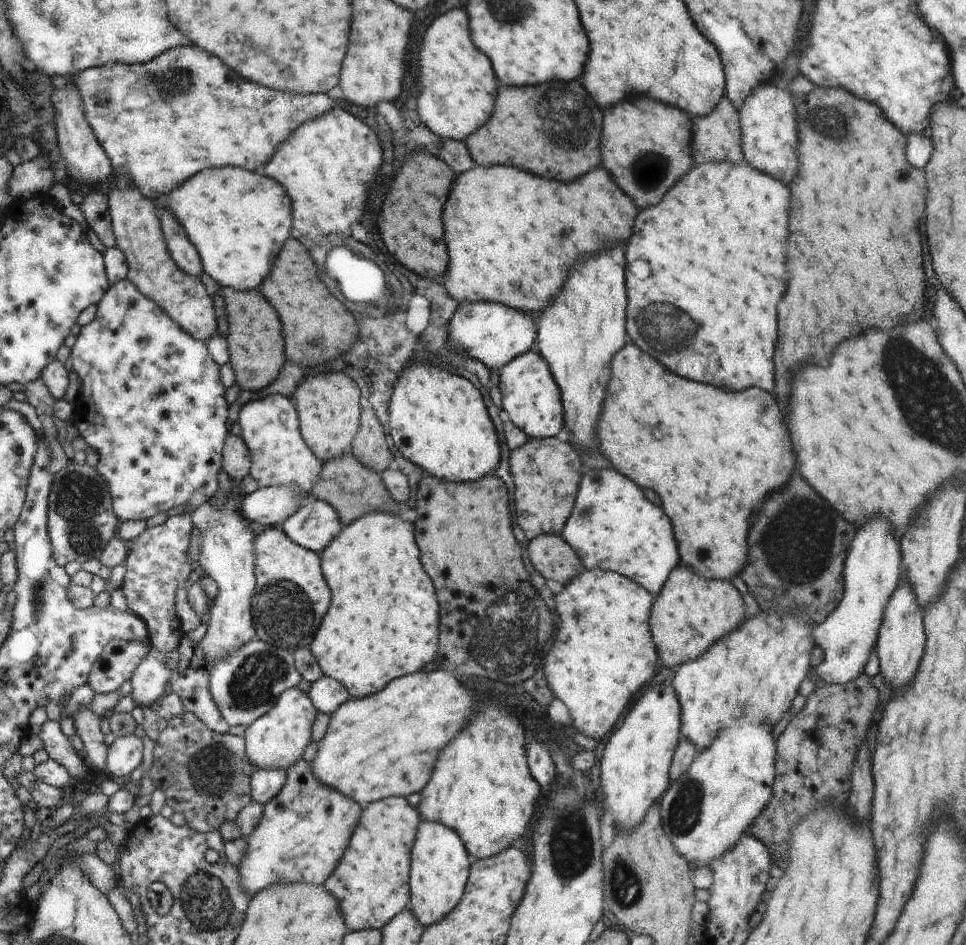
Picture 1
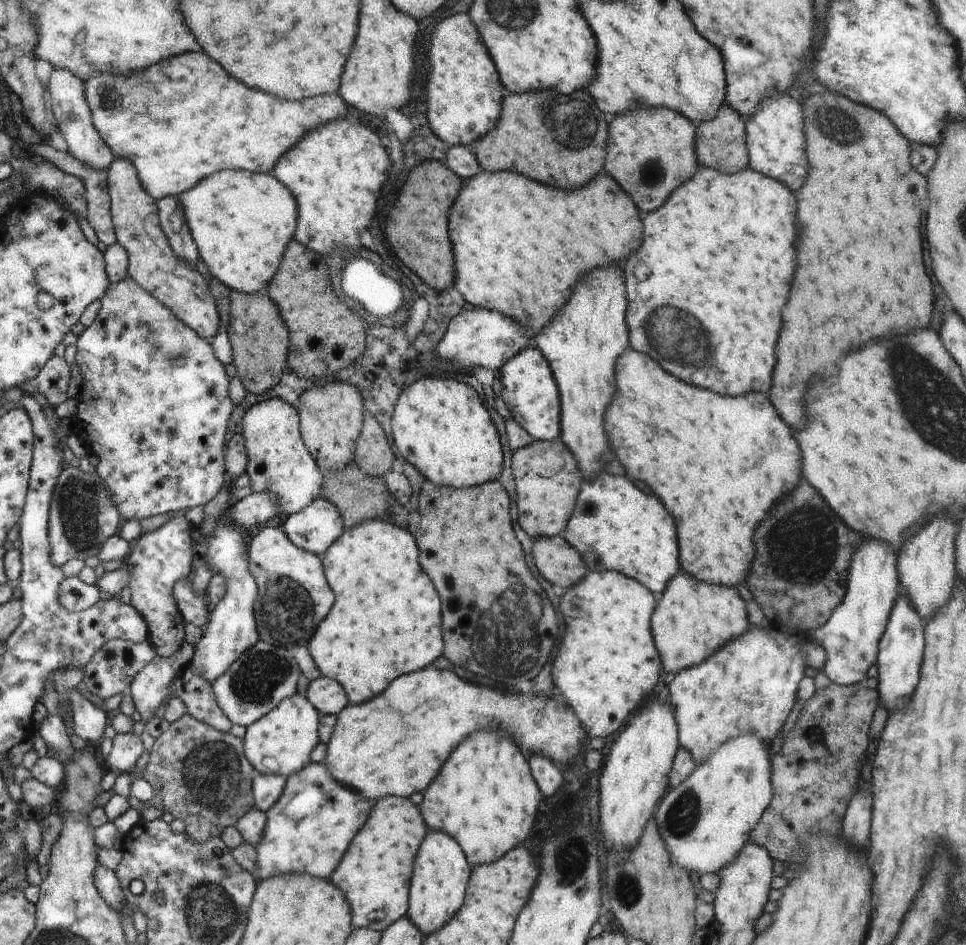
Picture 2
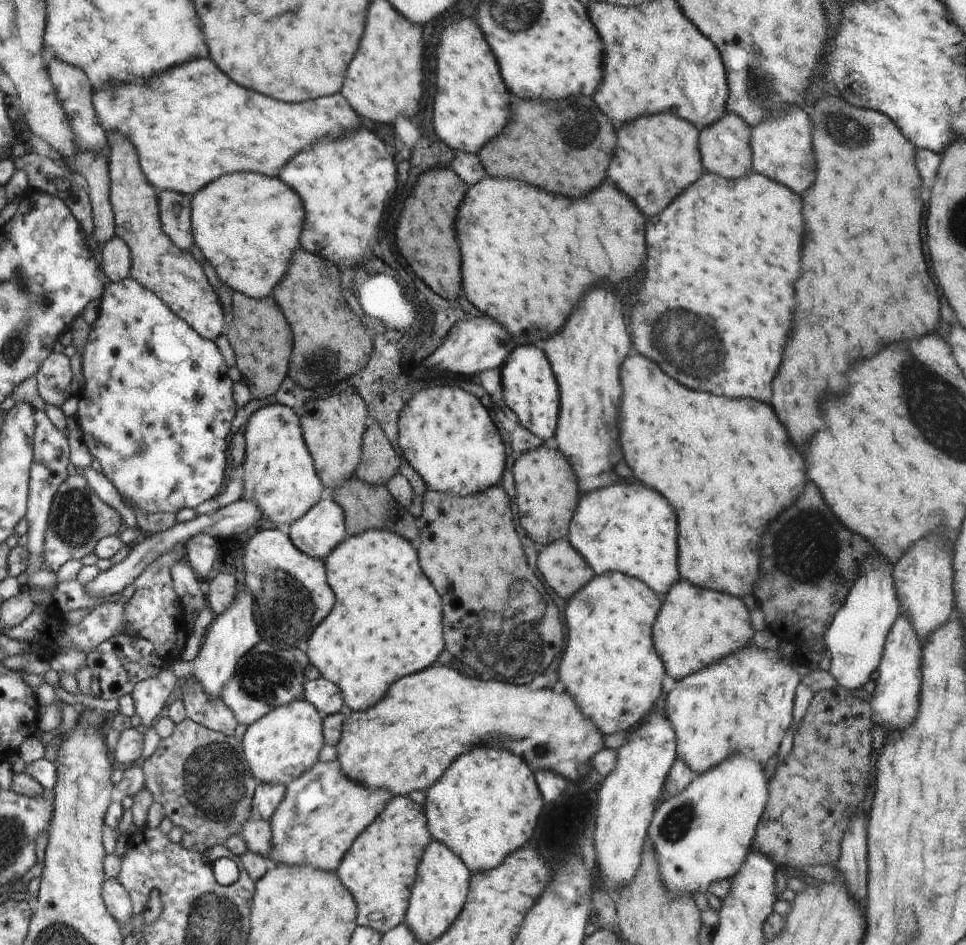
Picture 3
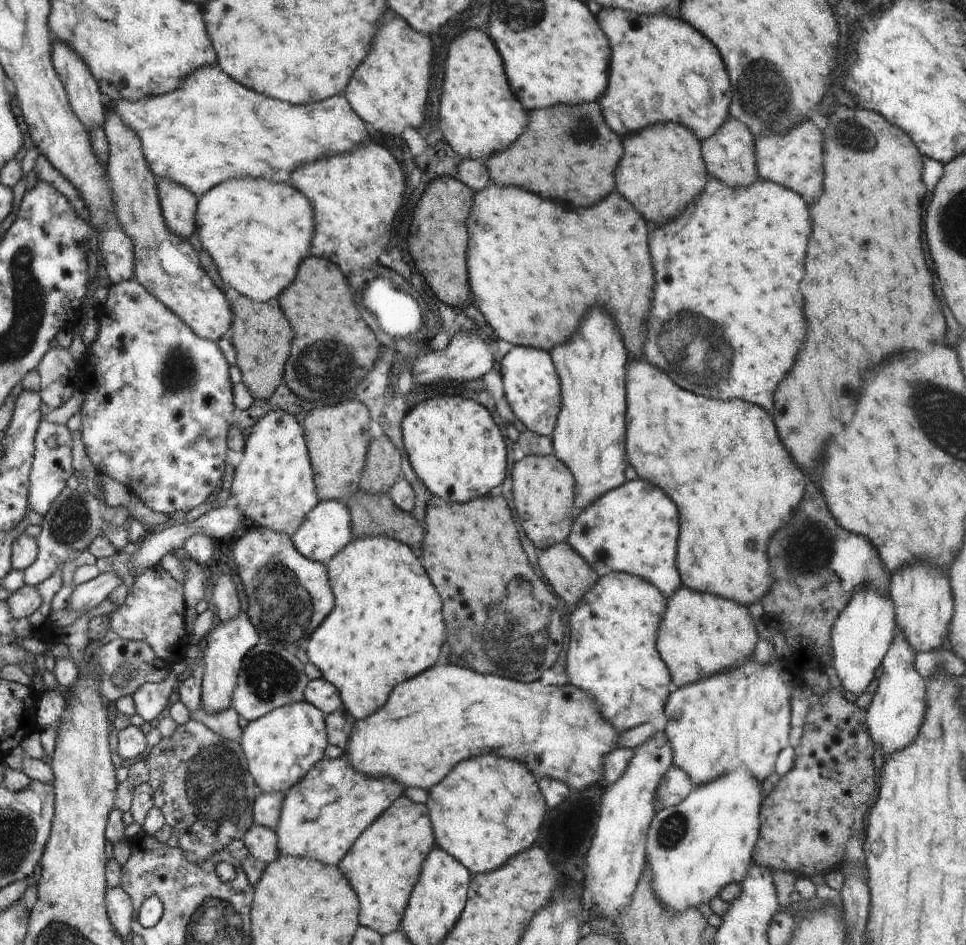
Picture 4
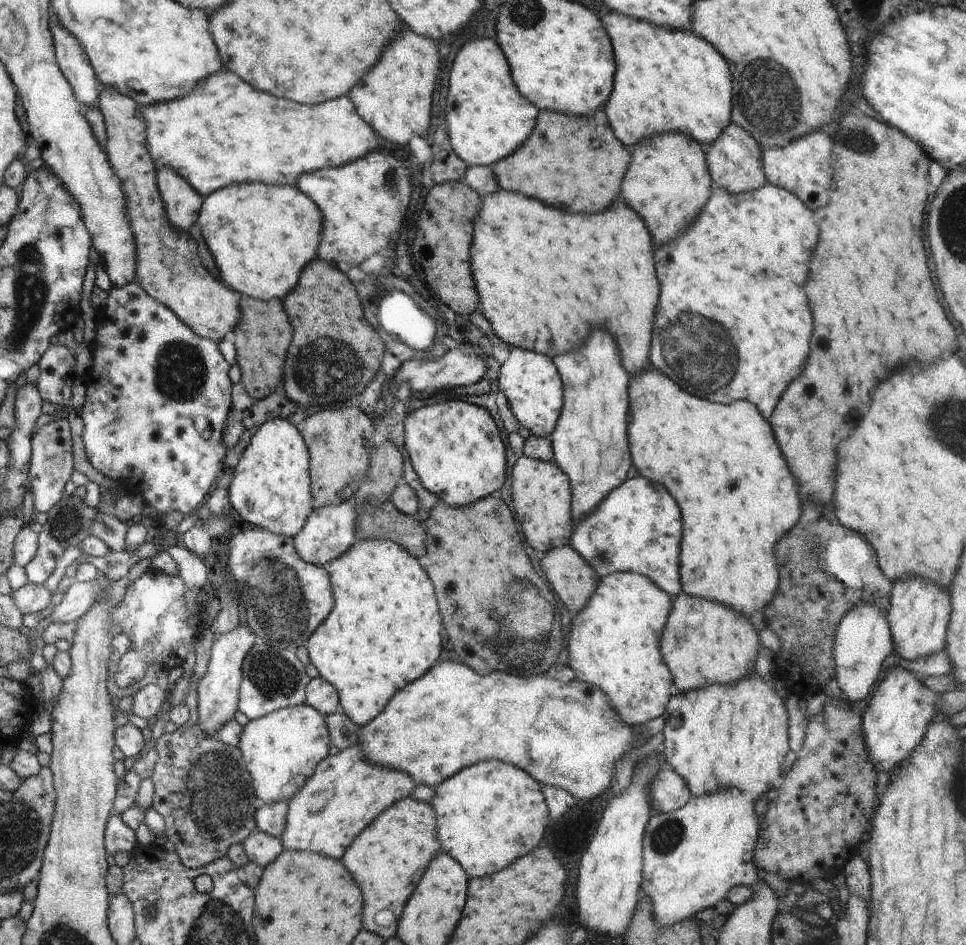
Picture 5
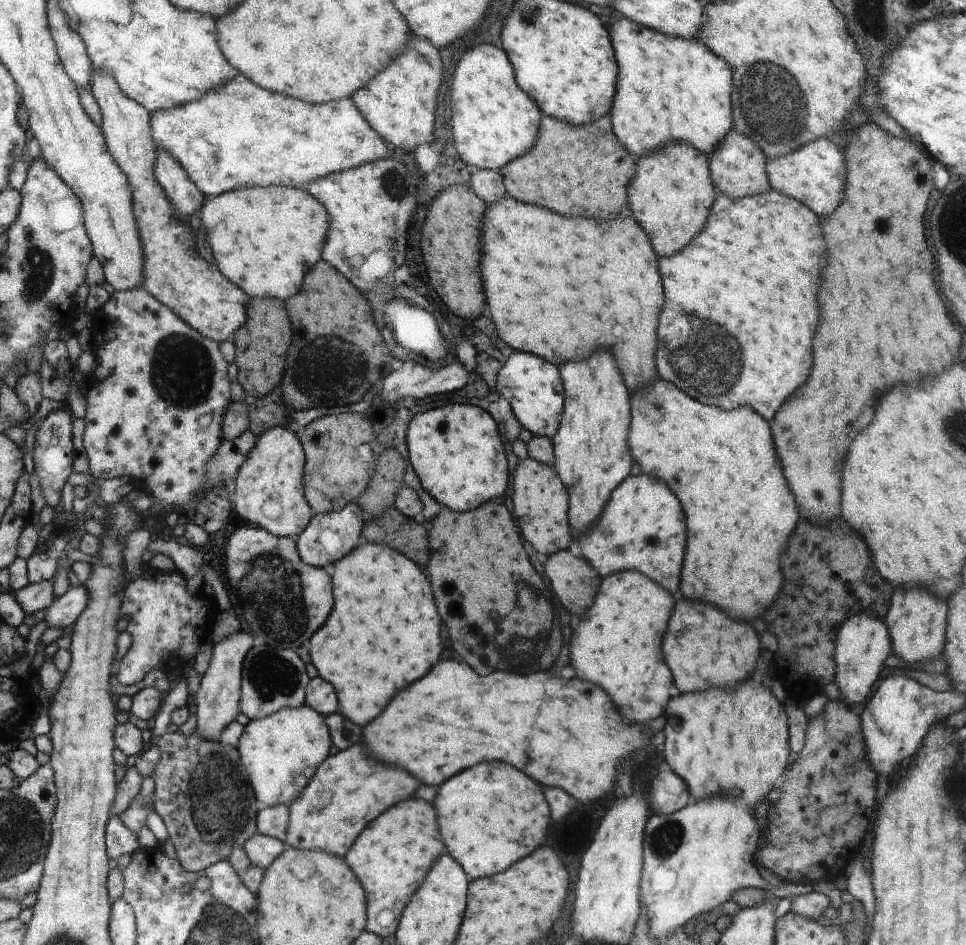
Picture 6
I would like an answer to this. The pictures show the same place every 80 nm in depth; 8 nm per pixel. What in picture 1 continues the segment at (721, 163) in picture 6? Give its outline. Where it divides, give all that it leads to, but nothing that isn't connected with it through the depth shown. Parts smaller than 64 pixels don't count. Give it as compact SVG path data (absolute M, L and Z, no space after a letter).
M727 96L709 115L691 118L695 131L691 155L698 165L720 161L736 164L745 162L739 111Z

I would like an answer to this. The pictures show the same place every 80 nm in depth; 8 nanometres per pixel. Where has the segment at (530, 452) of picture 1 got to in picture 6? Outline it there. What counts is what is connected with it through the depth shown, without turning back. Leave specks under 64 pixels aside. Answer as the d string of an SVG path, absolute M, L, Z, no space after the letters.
M533 458L519 461L513 476L512 500L516 520L524 533L524 538L542 552L542 558L551 552L567 550L570 546L570 526L568 526L568 491L558 478L554 466L542 464Z

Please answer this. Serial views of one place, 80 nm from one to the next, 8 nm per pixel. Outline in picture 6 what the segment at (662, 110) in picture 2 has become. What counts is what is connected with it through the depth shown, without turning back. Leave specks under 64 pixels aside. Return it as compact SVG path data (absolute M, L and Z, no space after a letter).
M675 140L667 147L660 147L658 151L652 151L648 155L636 158L636 176L627 188L627 200L628 202L632 200L632 204L628 204L632 208L630 214L634 214L636 220L640 220L640 224L644 224L647 235L651 236L651 243L655 245L656 252L661 257L672 256L674 252L682 250L706 226L710 206L716 198L706 155L688 143L678 143Z

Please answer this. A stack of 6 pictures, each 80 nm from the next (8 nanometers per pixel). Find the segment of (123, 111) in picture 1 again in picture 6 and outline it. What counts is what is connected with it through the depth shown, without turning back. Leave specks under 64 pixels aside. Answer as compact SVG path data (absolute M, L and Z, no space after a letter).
M242 74L236 76L236 80L232 80L232 84L226 84L224 88L220 88L220 92L212 92L212 96L204 96L204 100L192 102L184 108L171 109L170 111L158 111L151 113L151 131L153 132L153 141L155 142L156 149L165 150L170 153L177 163L184 164L184 170L188 168L188 176L195 182L196 186L205 194L206 198L218 196L222 192L228 190L238 190L238 188L246 188L246 186L290 186L290 188L302 188L312 180L318 180L326 174L330 175L335 172L342 172L348 169L354 169L365 165L366 163L374 163L381 159L386 159L391 154L392 150L388 150L383 137L379 135L368 124L368 120L358 112L358 106L354 106L352 100L338 100L338 102L330 102L330 104L308 104L296 98L288 98L288 96L280 96L276 92L264 90L260 86L256 86L254 82L246 80Z

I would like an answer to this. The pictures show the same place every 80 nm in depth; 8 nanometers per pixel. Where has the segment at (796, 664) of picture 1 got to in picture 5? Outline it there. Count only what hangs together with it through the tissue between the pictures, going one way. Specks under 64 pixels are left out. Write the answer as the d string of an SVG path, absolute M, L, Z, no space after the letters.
M756 676L750 680L754 682L746 682L744 678L734 686L712 684L704 690L684 692L684 696L676 694L672 696L672 702L667 704L661 749L667 756L669 766L684 777L694 796L712 794L718 788L737 787L756 801L770 788L778 788L784 780L784 757L791 750L786 701L774 690L774 682L766 684Z

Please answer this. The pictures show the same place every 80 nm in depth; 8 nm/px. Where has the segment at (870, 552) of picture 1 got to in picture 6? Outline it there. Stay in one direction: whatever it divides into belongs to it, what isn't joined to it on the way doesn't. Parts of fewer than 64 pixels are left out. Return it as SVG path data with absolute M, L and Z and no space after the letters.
M866 611L849 617L840 624L835 652L835 682L840 689L840 696L850 708L860 711L875 692L874 684L880 681L884 662L892 654L891 638L883 619L868 616Z

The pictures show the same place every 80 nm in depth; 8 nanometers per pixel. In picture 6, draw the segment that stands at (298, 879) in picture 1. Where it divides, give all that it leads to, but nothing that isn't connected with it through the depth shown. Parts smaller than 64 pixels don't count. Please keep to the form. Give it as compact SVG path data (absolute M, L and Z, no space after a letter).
M364 742L328 756L328 764L320 768L320 776L311 781L312 788L303 792L300 800L289 808L286 846L304 850L320 849L340 856L348 854L367 824L374 822L395 804L416 798L416 792L420 790L418 778L414 778L398 763L372 756L372 751Z

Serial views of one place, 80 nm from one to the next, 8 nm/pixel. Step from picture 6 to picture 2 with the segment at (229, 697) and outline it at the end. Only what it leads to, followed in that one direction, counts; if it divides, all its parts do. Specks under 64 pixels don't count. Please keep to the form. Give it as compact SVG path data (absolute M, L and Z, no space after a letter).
M230 522L218 524L212 536L207 539L205 547L208 551L204 560L212 570L218 569L216 574L222 575L226 581L227 591L223 599L211 607L207 626L204 626L203 635L195 643L195 653L189 662L191 668L210 684L220 679L231 668L231 664L259 642L261 636L258 631L258 621L255 619L255 600L259 596L258 585L249 573L247 563L246 543L240 531Z

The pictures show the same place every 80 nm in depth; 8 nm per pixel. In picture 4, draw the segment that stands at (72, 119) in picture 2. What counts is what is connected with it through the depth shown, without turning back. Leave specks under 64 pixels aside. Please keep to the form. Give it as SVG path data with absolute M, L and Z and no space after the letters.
M56 41L54 49L53 64L60 78L64 80L73 111L76 112L77 117L83 122L89 132L94 127L102 127L104 122L104 104L102 104L102 94L100 94L101 88L88 64L86 64L85 60L64 41Z

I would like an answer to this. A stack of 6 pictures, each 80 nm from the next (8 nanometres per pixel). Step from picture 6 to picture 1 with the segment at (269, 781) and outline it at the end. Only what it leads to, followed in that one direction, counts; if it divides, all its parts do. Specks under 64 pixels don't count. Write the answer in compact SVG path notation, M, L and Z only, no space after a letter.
M291 688L279 696L278 702L266 715L256 719L245 730L247 756L258 769L288 770L302 758L304 748L310 744L310 732L314 730L318 709L305 692Z

